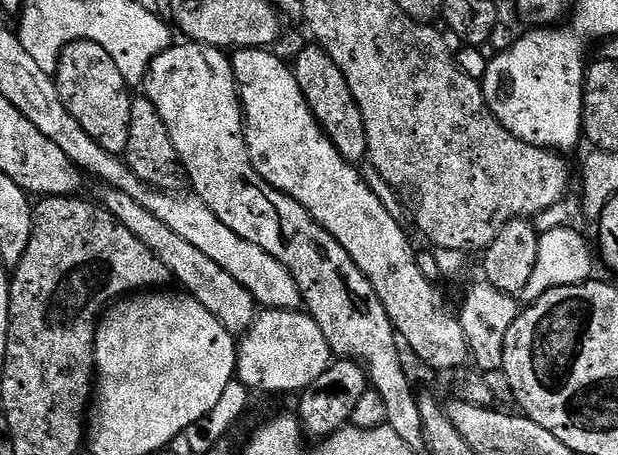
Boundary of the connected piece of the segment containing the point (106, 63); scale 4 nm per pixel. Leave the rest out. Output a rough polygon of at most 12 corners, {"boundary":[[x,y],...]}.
{"boundary":[[94,42],[63,48],[55,75],[83,132],[124,155],[131,88]]}

